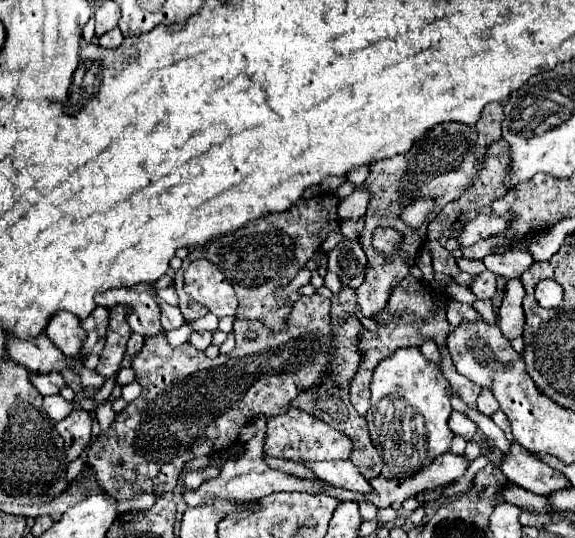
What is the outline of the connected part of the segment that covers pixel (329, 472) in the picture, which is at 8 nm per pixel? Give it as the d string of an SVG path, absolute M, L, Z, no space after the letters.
M327 460L327 462L317 462L317 464L307 464L307 466L323 482L335 488L345 488L345 490L361 492L361 494L371 492L369 480L365 480L349 460Z

